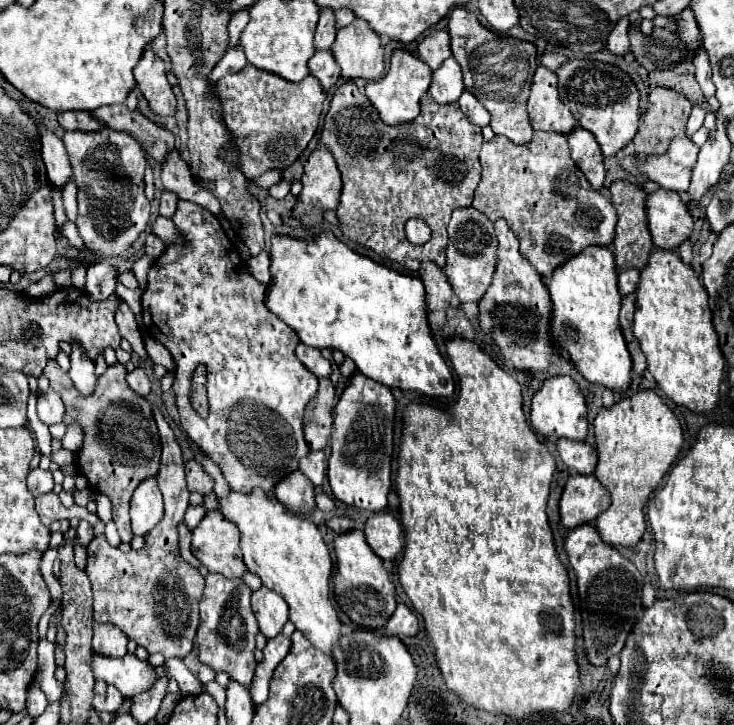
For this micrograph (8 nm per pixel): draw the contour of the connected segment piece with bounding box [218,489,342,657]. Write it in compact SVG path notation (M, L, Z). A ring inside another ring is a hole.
M254 489L250 495L232 491L228 499L220 501L220 513L238 525L242 533L244 563L254 571L266 587L284 595L290 607L290 621L304 633L304 637L318 649L332 657L336 643L340 643L342 621L332 597L334 563L318 527L308 519L292 515L274 495Z

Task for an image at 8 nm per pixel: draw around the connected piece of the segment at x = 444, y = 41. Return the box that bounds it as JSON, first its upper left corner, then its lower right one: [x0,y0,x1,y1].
[418,31,450,69]

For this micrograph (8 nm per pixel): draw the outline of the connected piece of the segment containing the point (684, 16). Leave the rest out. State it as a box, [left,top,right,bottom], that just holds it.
[678,7,700,51]

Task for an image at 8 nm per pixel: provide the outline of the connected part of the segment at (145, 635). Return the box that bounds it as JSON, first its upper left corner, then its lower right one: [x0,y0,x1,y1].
[86,405,204,659]

